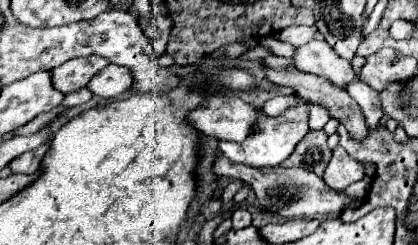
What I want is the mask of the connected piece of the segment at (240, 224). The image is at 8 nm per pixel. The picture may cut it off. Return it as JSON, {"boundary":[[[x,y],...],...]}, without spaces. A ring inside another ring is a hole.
{"boundary":[[[236,208],[234,212],[232,212],[232,224],[234,224],[234,228],[246,228],[246,226],[250,226],[252,224],[252,216],[250,216],[250,212],[246,210],[246,208]]]}

